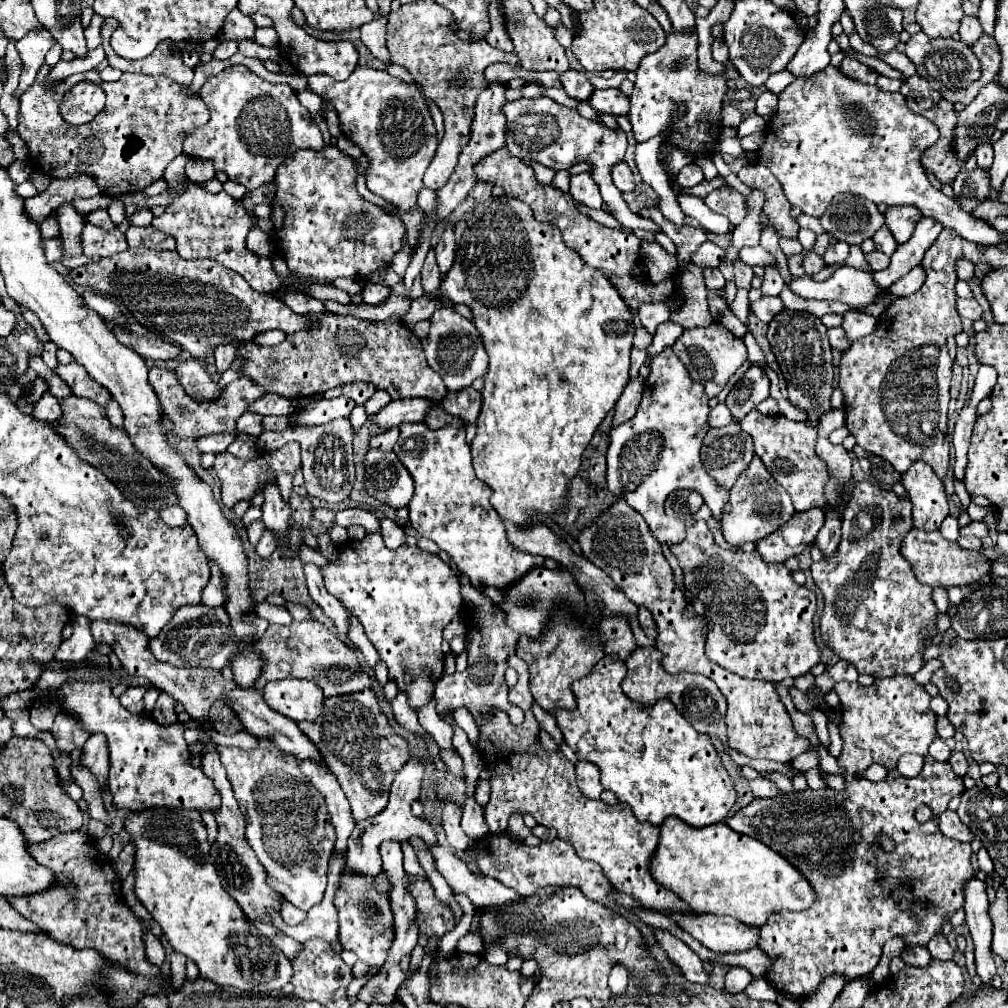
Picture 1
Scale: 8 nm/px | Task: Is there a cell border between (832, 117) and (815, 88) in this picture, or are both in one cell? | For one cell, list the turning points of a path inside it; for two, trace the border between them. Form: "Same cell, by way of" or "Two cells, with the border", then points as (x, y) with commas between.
Same cell, by way of (833, 110)

